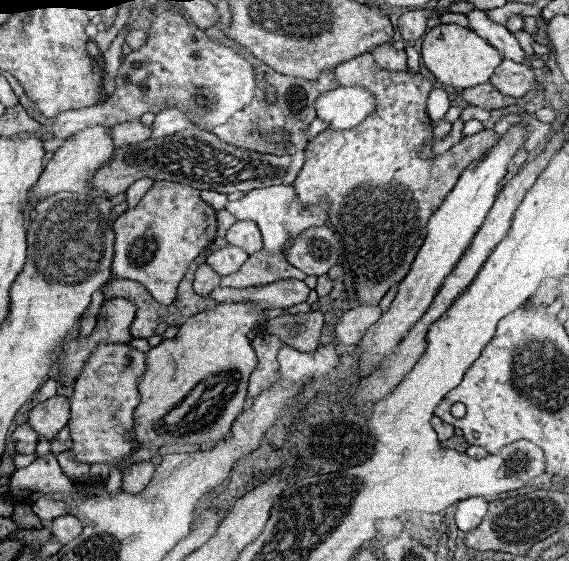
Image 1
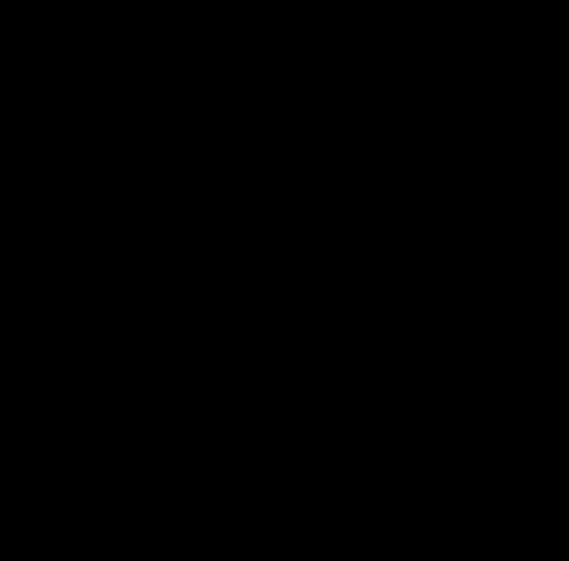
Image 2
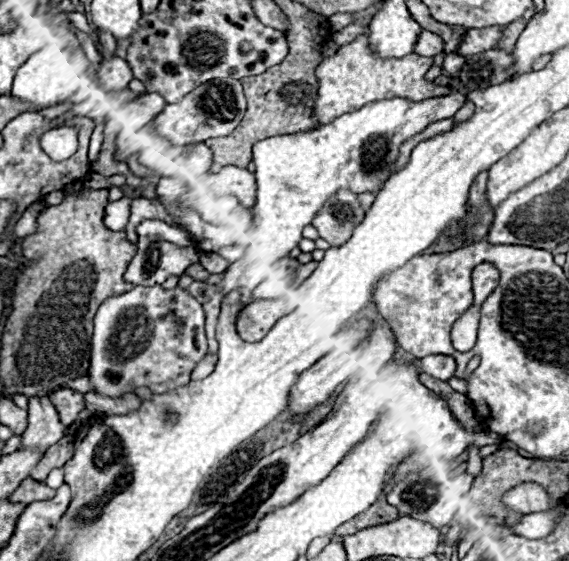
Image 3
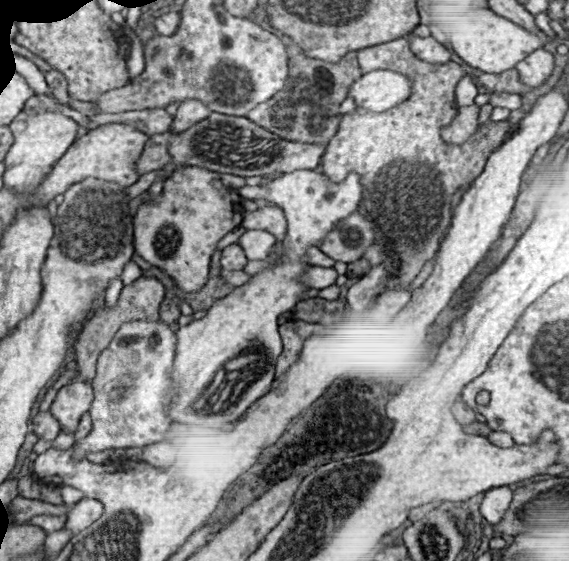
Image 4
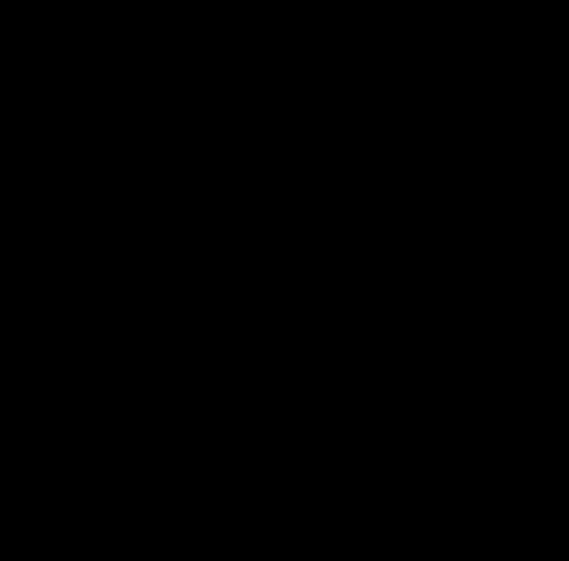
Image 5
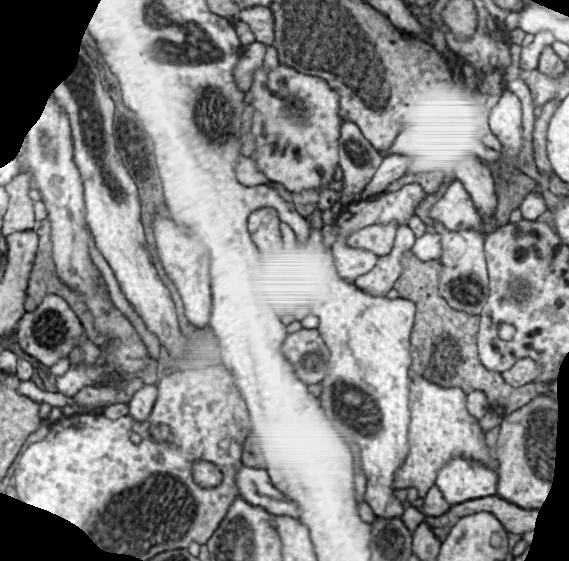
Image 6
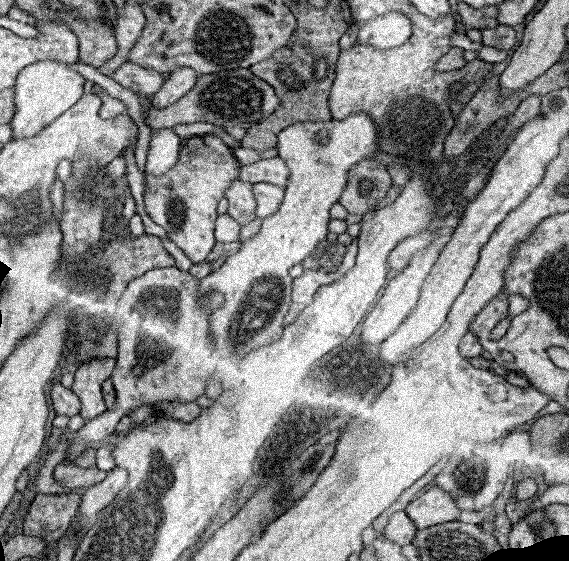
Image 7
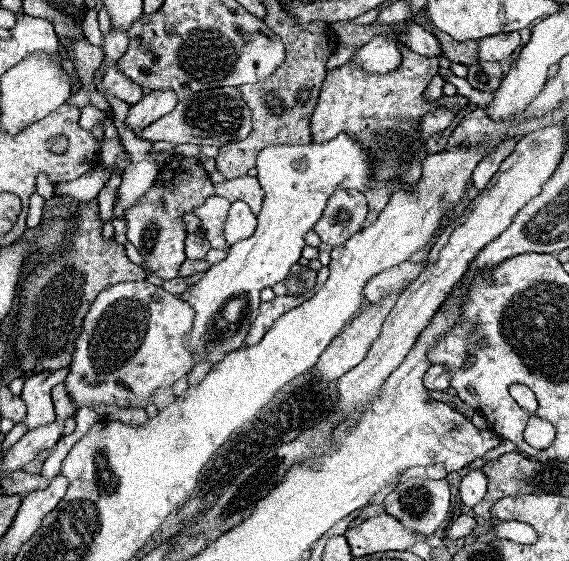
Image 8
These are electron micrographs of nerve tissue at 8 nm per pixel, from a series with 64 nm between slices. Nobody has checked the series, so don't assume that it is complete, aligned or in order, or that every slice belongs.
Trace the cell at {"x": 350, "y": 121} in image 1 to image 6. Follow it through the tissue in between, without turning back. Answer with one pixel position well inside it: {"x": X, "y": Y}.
{"x": 459, "y": 479}

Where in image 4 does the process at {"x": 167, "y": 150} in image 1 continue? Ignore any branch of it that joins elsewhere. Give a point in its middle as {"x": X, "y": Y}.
{"x": 227, "y": 145}

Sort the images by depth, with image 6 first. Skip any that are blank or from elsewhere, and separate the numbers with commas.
6, 3, 8, 7, 4, 1

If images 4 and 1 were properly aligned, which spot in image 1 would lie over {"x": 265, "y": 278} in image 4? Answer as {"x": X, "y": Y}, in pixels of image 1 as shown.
{"x": 240, "y": 293}

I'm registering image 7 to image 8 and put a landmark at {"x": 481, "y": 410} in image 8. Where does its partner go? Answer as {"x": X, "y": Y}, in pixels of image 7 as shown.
{"x": 520, "y": 372}

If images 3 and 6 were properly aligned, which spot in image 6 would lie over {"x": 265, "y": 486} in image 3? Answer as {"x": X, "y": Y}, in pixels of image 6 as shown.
{"x": 112, "y": 186}

